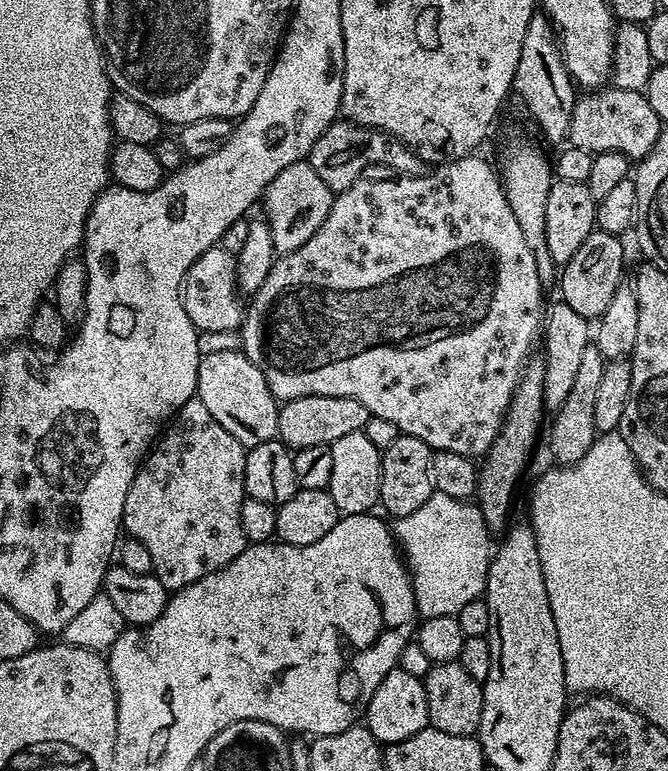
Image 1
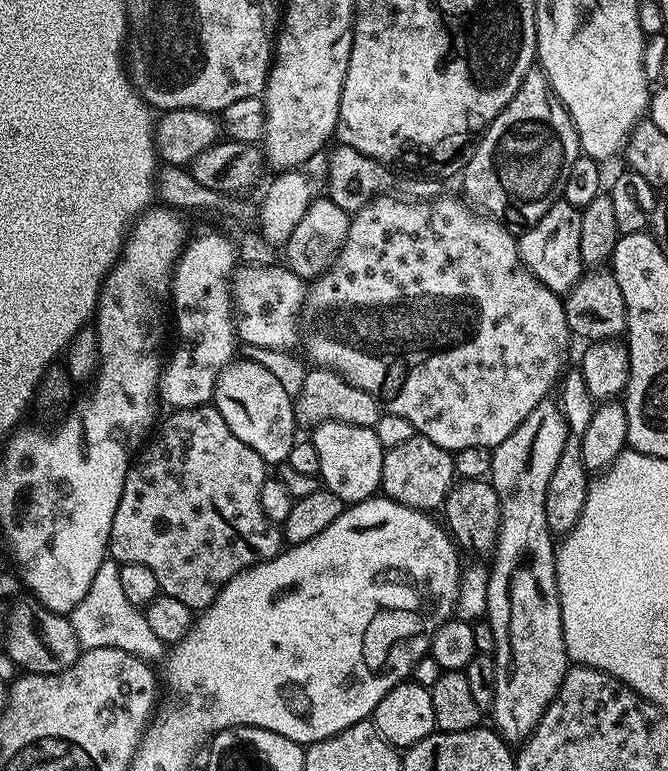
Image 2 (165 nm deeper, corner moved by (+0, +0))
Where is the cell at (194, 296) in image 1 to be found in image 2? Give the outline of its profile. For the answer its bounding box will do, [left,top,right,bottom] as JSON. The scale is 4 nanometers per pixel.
[234,263,310,352]

